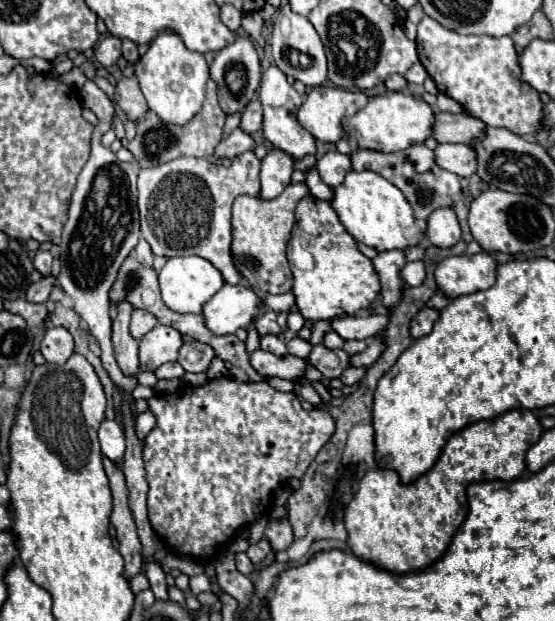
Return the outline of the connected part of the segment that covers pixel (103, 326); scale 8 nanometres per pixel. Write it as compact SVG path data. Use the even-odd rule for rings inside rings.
M87 80L85 86L81 88L81 100L83 106L91 108L97 114L99 122L91 138L91 156L77 178L77 188L69 202L69 218L65 222L63 240L59 244L61 272L57 282L65 290L65 294L71 296L73 310L87 322L91 334L99 340L103 350L101 360L113 384L121 390L131 392L137 386L137 382L121 374L121 368L117 366L113 356L109 290L117 280L121 264L139 242L137 166L131 162L121 162L109 148L101 144L103 134L111 128L111 116L113 116L113 106L111 100L105 96L105 92L99 90L93 80Z

